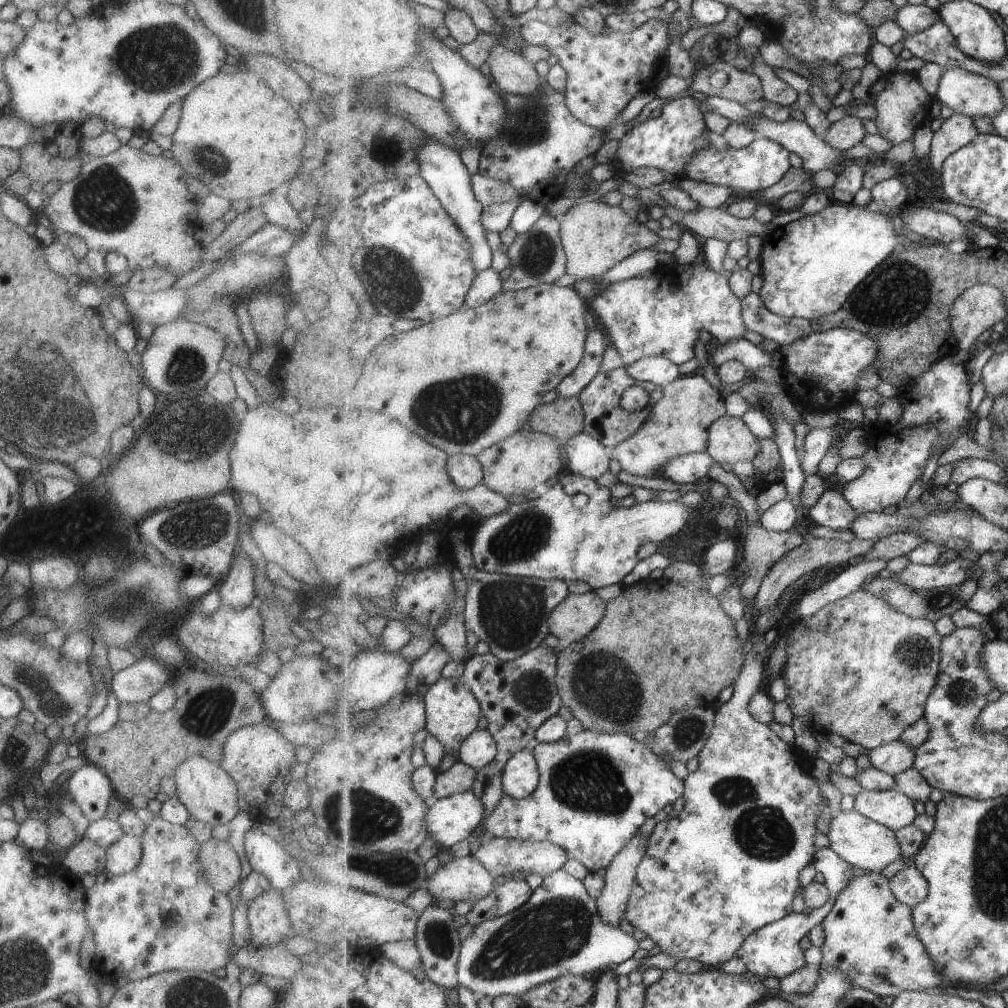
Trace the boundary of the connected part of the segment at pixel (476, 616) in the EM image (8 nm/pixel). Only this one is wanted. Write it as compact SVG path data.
M466 529L451 532L454 556L468 579L467 630L492 645L494 654L504 662L523 657L546 642L551 632L553 612L571 595L570 583L564 579L515 577L481 571L475 565L471 533Z

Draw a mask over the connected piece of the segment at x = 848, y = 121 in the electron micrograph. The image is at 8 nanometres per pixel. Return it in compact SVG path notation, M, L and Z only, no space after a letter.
M848 115L833 123L829 133L824 138L835 149L846 152L846 150L854 148L856 144L860 144L866 136L868 136L868 128L866 128L863 118Z

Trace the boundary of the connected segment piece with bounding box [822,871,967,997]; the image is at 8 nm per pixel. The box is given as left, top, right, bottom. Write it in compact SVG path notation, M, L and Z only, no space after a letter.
M878 871L854 877L839 894L833 911L823 923L827 941L823 946L826 953L822 969L840 967L857 988L868 989L881 997L897 996L901 991L927 991L928 988L954 986L966 988L964 984L950 981L937 970L934 959L917 930L914 915L915 910L896 896L891 878L886 878Z

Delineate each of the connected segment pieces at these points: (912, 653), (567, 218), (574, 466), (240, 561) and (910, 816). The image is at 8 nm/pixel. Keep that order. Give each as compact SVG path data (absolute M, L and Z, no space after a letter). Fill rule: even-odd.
M862 588L846 598L831 602L814 616L795 621L790 630L785 629L782 633L786 636L789 633L788 662L785 663L782 677L788 686L788 702L794 718L802 720L808 728L815 731L818 737L828 734L838 734L845 738L847 742L858 743L871 749L877 749L889 745L892 741L901 738L902 733L906 732L915 722L924 718L927 713L929 698L934 692L941 673L941 662L943 661L943 638L945 637L938 630L937 623L930 619L910 617L906 613L899 611L886 597L881 597L874 592L868 592Z
M598 199L574 205L561 219L563 243L569 256L568 273L585 280L597 278L600 281L600 276L610 268L638 250L654 248L659 240L656 232L639 219L628 216L622 206L610 206Z
M586 431L578 433L566 443L565 452L570 470L593 479L604 476L610 470L613 449Z
M238 549L233 567L217 585L222 605L239 609L255 603L255 566L251 557Z
M896 789L864 790L857 796L856 810L897 831L914 823L919 815L916 801Z

